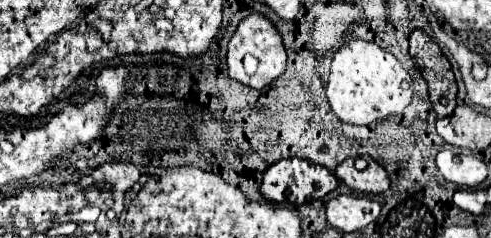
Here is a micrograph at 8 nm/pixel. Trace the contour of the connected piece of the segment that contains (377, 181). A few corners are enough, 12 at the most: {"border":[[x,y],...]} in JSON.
{"border":[[367,158],[357,170],[353,160],[335,168],[349,188],[381,194],[389,188],[383,166]]}

